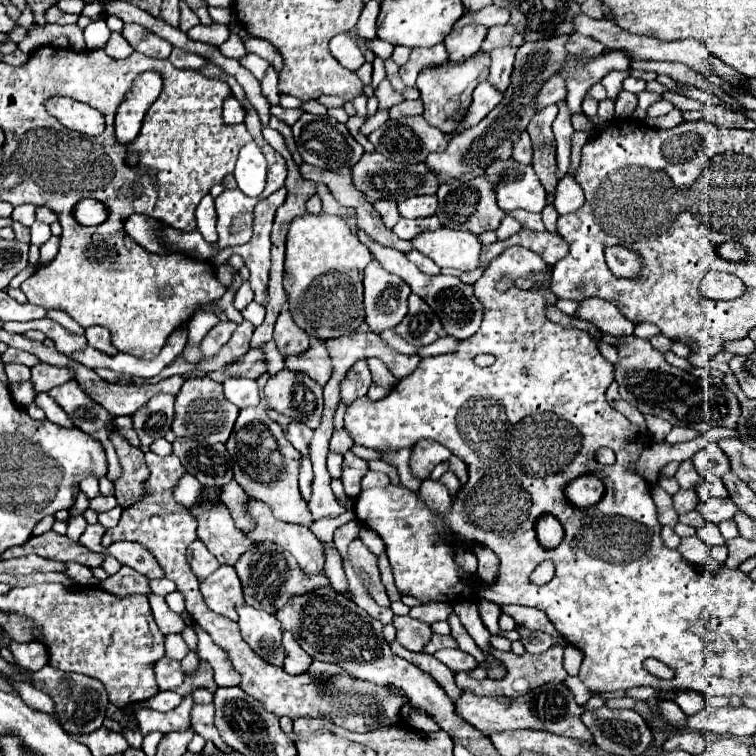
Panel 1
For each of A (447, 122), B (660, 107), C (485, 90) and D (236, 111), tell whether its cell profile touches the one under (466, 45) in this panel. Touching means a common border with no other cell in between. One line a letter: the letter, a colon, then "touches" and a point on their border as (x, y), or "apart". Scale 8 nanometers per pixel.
A: touches (465, 60)
B: apart
C: apart
D: apart

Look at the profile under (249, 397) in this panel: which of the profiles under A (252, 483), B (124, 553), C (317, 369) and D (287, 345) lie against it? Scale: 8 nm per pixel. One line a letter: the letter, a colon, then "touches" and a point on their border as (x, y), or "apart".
A: touches (251, 406)
B: apart
C: apart
D: apart

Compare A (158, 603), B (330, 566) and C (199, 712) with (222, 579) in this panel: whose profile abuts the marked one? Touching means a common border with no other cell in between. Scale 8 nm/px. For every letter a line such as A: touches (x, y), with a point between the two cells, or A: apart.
A: apart
B: apart
C: apart

